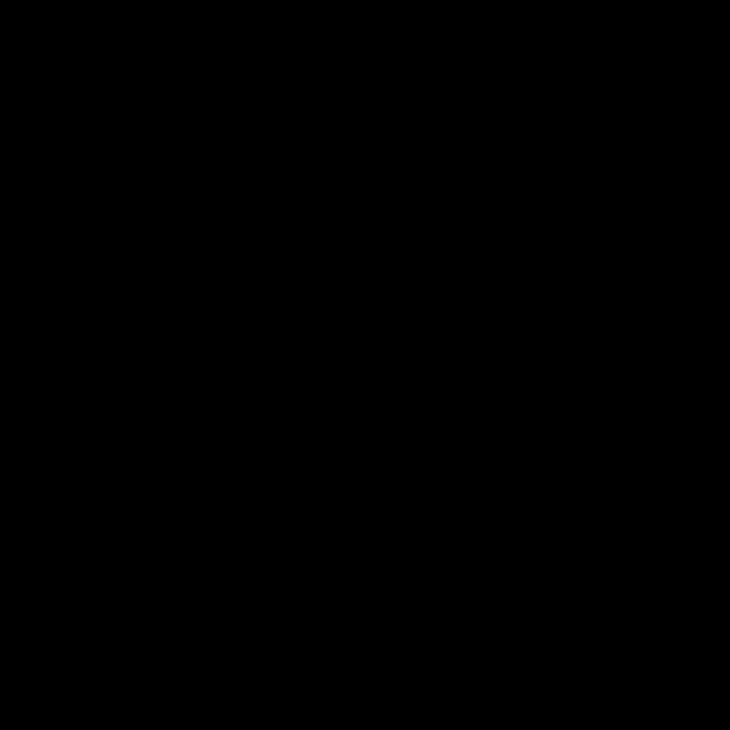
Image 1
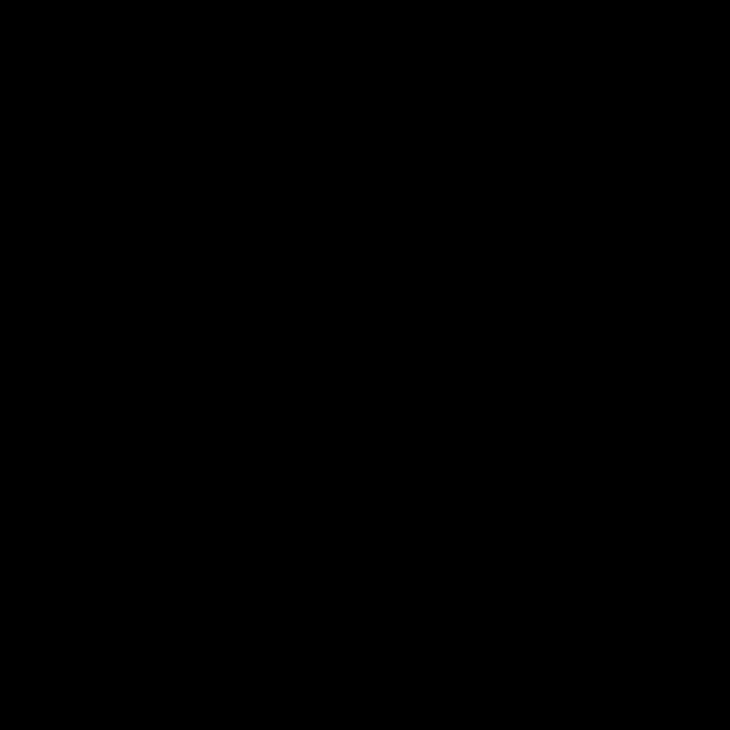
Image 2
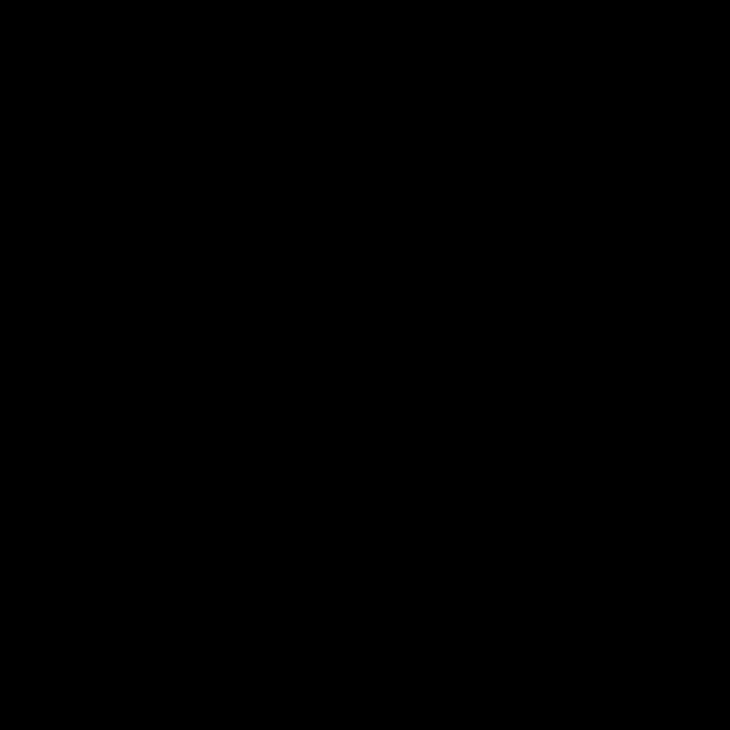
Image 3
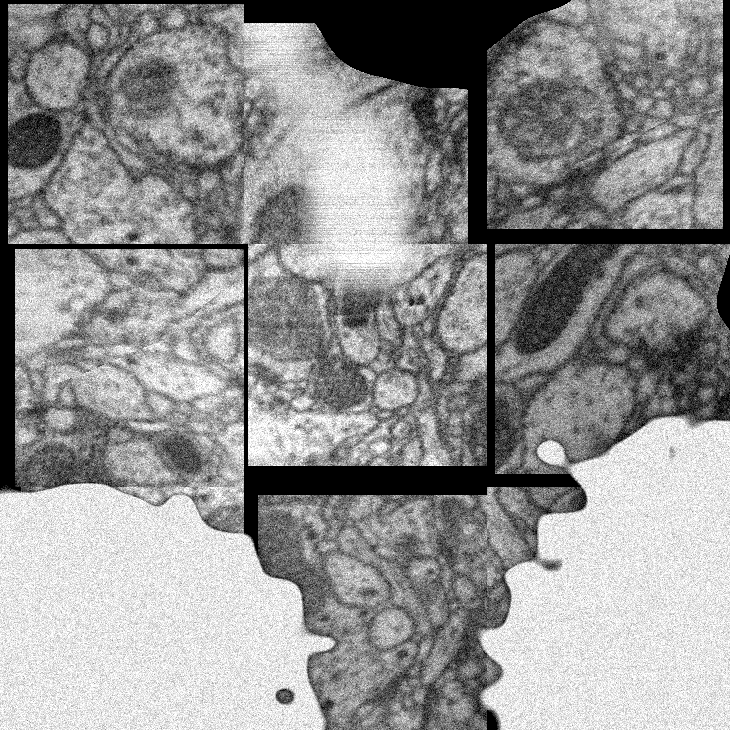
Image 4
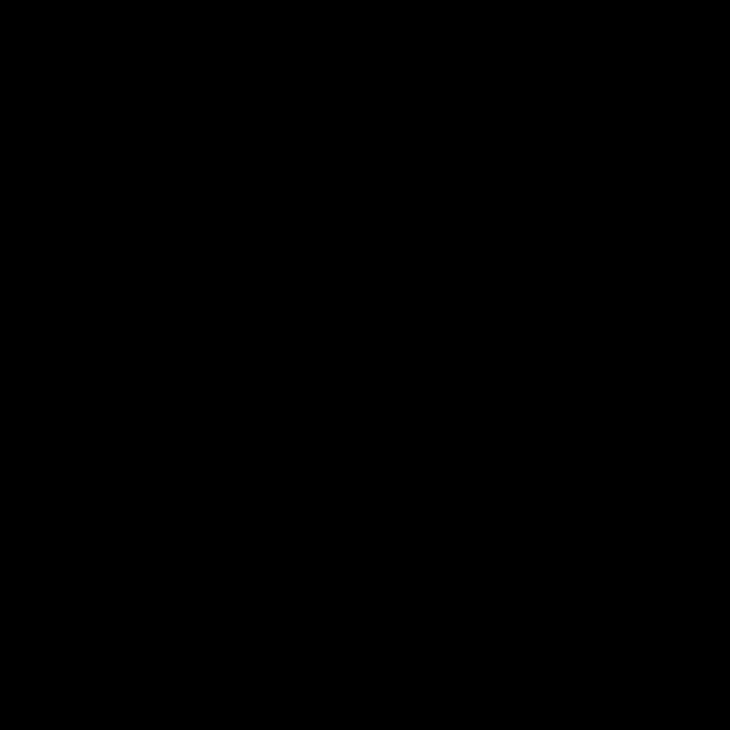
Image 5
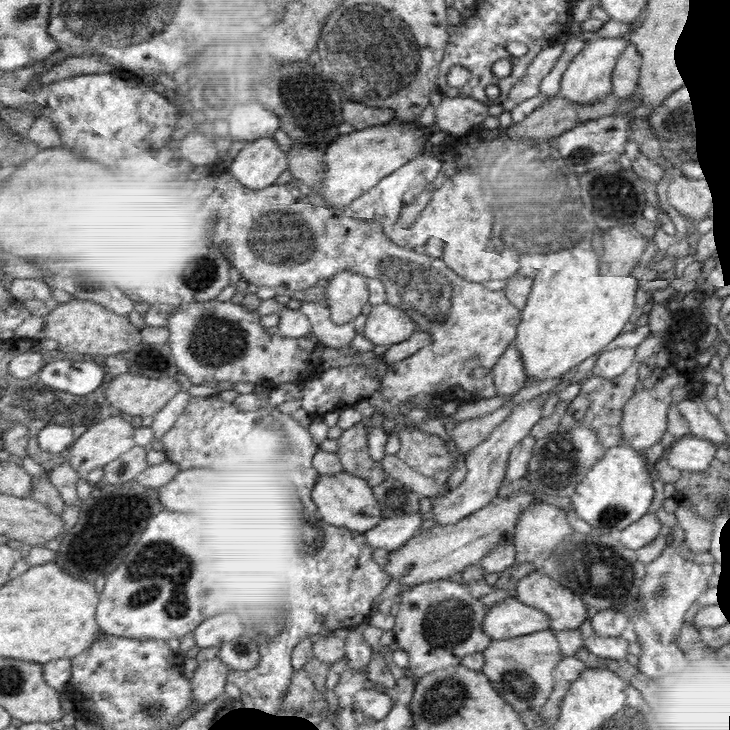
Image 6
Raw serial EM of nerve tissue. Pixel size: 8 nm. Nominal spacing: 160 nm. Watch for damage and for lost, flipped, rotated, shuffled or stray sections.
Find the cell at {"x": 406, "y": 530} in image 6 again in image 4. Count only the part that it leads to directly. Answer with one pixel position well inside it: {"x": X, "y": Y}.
{"x": 395, "y": 627}

